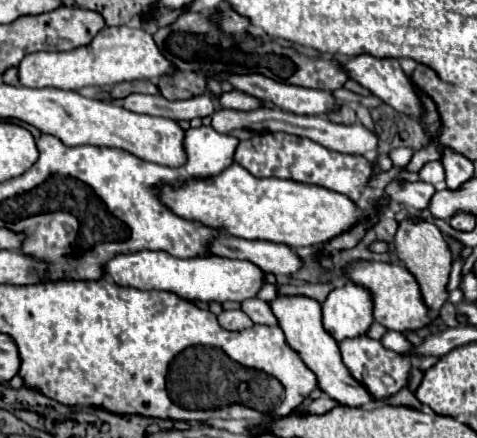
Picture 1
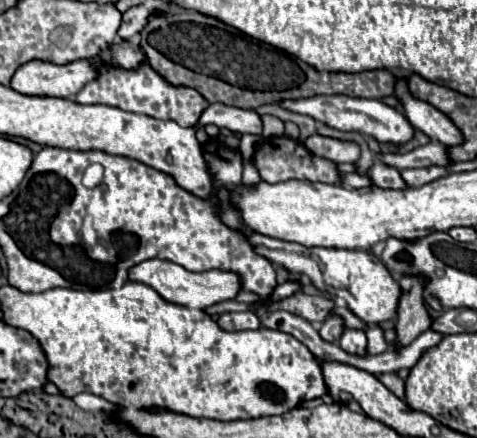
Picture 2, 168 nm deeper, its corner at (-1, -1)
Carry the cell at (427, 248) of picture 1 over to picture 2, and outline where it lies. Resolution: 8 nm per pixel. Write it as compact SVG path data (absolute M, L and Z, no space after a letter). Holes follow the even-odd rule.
M403 276L401 300L399 300L399 320L397 320L397 346L413 342L419 334L431 328L433 318L425 306L423 290L427 284L425 276Z

